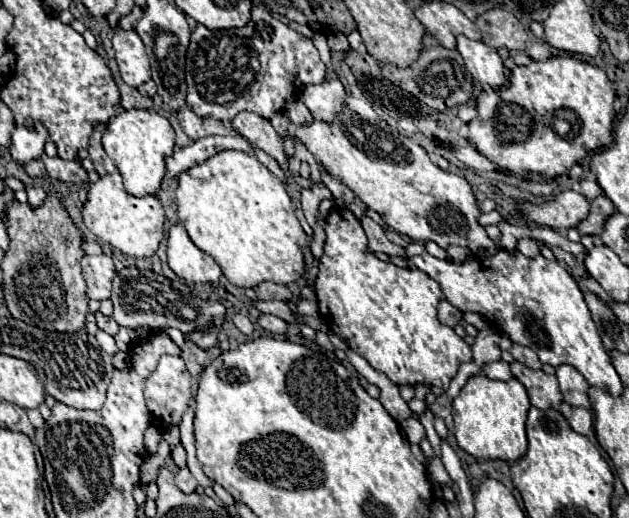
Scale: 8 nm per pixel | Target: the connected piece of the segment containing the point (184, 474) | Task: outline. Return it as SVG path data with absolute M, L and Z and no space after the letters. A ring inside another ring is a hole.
M183 468L183 470L179 470L179 474L175 476L175 484L177 484L177 486L179 486L179 490L183 490L185 494L191 494L191 492L195 492L195 488L199 486L199 484L197 484L197 480L191 476L189 468Z

